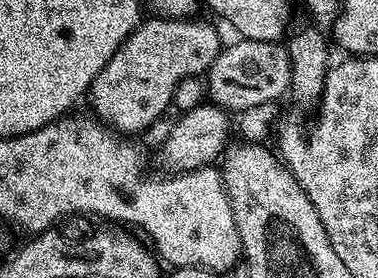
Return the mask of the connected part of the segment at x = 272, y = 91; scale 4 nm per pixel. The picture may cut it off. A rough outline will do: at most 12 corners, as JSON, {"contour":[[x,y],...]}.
{"contour":[[238,39],[205,74],[209,100],[234,115],[289,94],[290,52]]}

